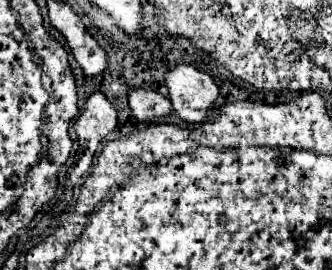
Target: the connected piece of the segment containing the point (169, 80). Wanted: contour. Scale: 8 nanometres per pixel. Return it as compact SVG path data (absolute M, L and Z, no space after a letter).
M176 65L166 71L164 83L168 87L168 99L174 113L186 123L200 123L220 95L214 79L192 65Z

